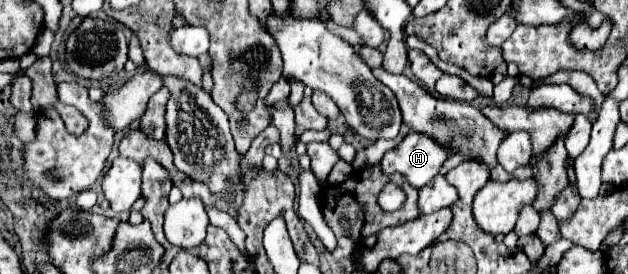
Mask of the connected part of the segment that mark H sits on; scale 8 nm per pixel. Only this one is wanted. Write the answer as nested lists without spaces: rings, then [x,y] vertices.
[[[409,133],[395,149],[385,153],[381,169],[387,175],[397,171],[405,175],[413,187],[421,189],[439,175],[439,169],[451,155],[451,145],[439,143],[427,133]]]

